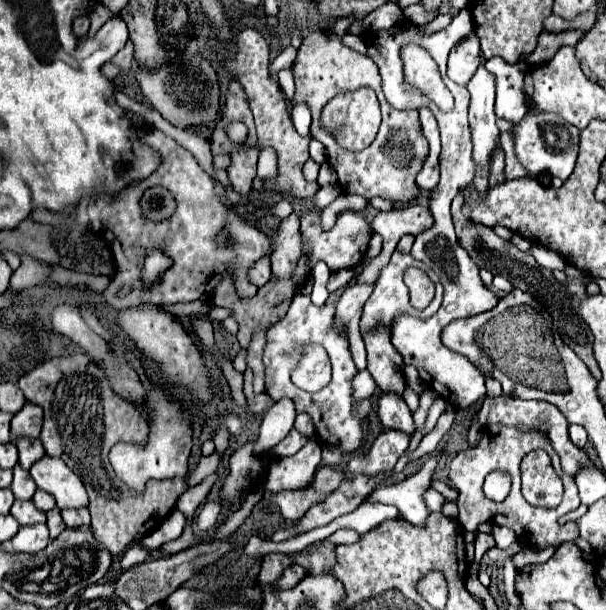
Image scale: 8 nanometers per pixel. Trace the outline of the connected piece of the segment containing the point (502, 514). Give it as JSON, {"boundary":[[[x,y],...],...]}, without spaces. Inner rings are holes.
{"boundary":[[[493,425],[493,427],[485,427],[483,429],[483,437],[479,441],[477,447],[469,447],[467,451],[457,453],[457,457],[451,461],[451,471],[449,471],[449,479],[453,483],[453,487],[459,491],[459,523],[465,531],[475,533],[475,529],[481,523],[493,523],[493,525],[505,525],[509,529],[515,531],[517,539],[521,545],[529,547],[529,549],[547,549],[547,547],[559,547],[565,541],[575,541],[579,537],[577,525],[575,523],[567,523],[567,529],[563,529],[561,525],[557,525],[557,519],[561,515],[567,515],[569,511],[575,511],[581,503],[579,503],[579,495],[577,495],[577,485],[573,483],[573,477],[565,475],[561,471],[559,465],[559,455],[553,451],[553,445],[549,443],[549,437],[543,431],[537,429],[529,429],[529,431],[521,431],[519,427],[507,427],[507,425]],[[533,449],[543,449],[549,453],[555,471],[559,473],[559,477],[563,479],[565,485],[565,495],[563,495],[563,503],[557,509],[543,509],[543,507],[531,507],[527,505],[527,501],[523,501],[521,491],[519,491],[519,463],[521,457]],[[493,469],[505,469],[511,473],[513,477],[513,487],[511,493],[507,495],[505,501],[501,503],[493,503],[483,495],[483,479],[489,471]]]}

